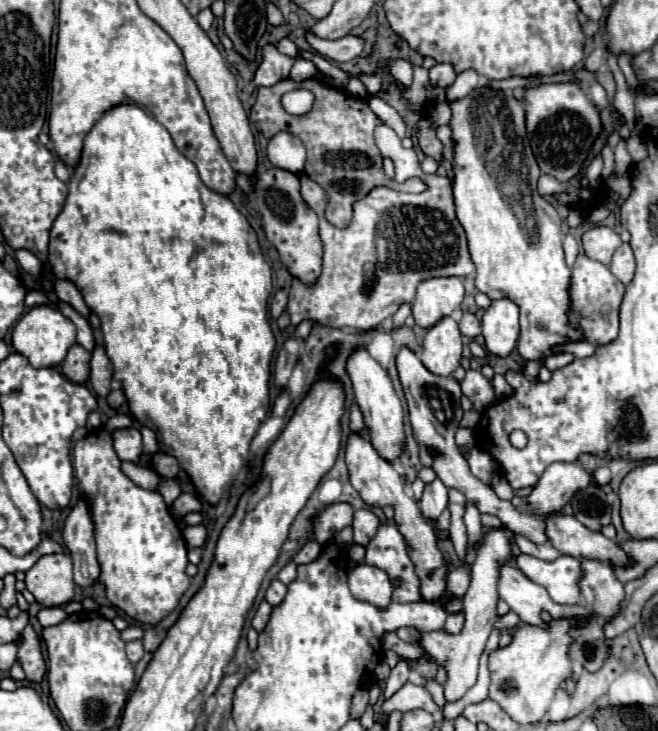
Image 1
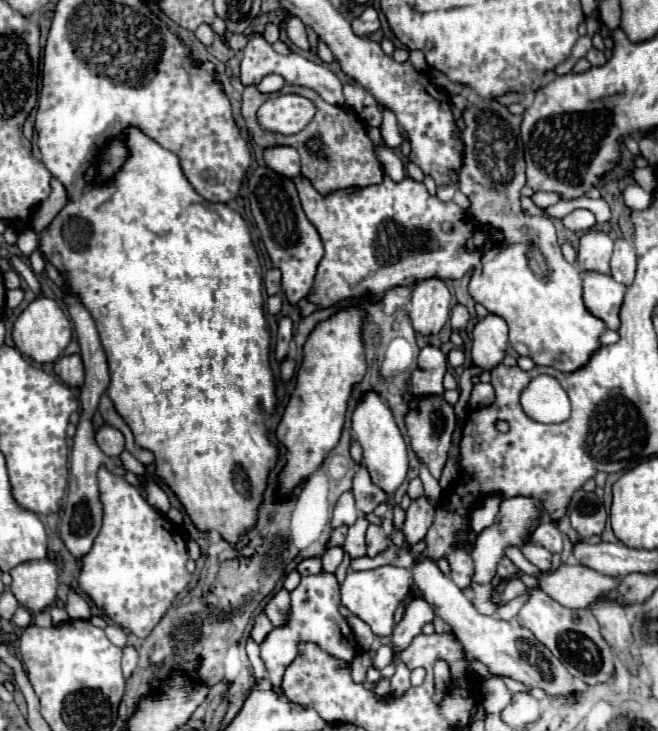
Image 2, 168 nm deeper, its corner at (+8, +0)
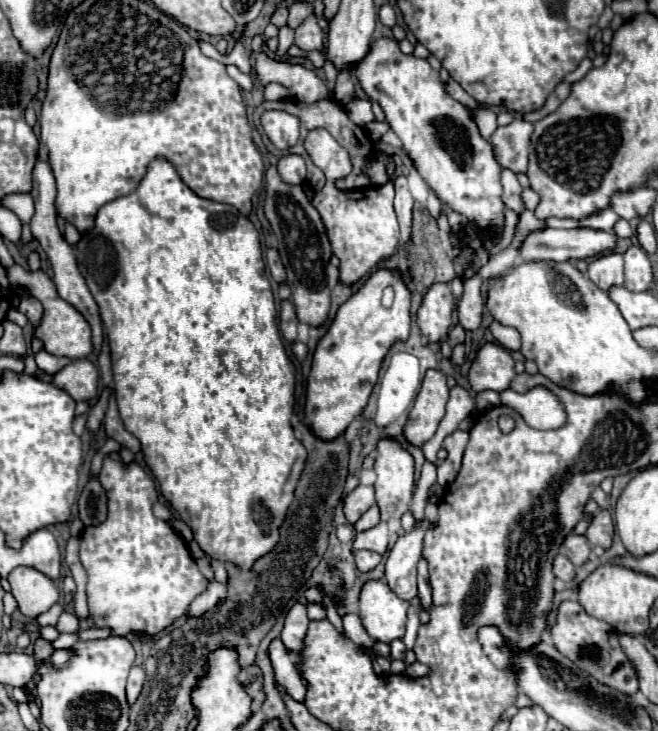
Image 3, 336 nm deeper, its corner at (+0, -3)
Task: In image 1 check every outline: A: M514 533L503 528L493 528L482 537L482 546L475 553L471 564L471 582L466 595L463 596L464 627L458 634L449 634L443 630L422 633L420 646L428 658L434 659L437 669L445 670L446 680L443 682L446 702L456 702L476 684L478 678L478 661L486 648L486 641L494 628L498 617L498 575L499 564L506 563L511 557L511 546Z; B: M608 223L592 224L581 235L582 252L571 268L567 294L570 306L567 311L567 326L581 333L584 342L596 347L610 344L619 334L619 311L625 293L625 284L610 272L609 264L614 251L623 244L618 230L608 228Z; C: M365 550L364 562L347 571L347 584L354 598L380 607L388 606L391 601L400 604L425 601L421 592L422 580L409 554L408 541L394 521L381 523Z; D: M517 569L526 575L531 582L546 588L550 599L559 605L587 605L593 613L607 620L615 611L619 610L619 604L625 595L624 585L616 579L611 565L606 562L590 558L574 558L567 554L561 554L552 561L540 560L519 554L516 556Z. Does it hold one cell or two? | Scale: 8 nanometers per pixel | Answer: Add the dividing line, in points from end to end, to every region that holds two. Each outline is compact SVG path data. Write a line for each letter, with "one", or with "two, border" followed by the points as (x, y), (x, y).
A: one
B: two, border (581, 252), (595, 259), (608, 266)
C: two, border (364, 563), (379, 567), (387, 575), (392, 582), (391, 600)
D: two, border (579, 558), (581, 573), (577, 579), (577, 588), (582, 598), (582, 603)

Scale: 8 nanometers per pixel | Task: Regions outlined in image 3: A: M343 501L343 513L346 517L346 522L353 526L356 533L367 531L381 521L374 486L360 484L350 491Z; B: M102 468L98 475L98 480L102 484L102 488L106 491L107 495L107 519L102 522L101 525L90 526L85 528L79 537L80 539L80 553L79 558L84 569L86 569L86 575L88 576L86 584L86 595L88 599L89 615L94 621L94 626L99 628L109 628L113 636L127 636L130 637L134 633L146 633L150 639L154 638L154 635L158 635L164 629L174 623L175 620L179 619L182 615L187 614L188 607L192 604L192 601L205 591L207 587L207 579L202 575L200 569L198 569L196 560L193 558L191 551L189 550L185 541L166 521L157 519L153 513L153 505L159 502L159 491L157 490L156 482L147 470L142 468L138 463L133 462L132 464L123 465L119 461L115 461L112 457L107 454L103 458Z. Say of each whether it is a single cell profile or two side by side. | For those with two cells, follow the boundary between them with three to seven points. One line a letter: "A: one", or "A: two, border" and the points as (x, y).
A: two, border (375, 504), (372, 504), (355, 521), (353, 526)
B: one

